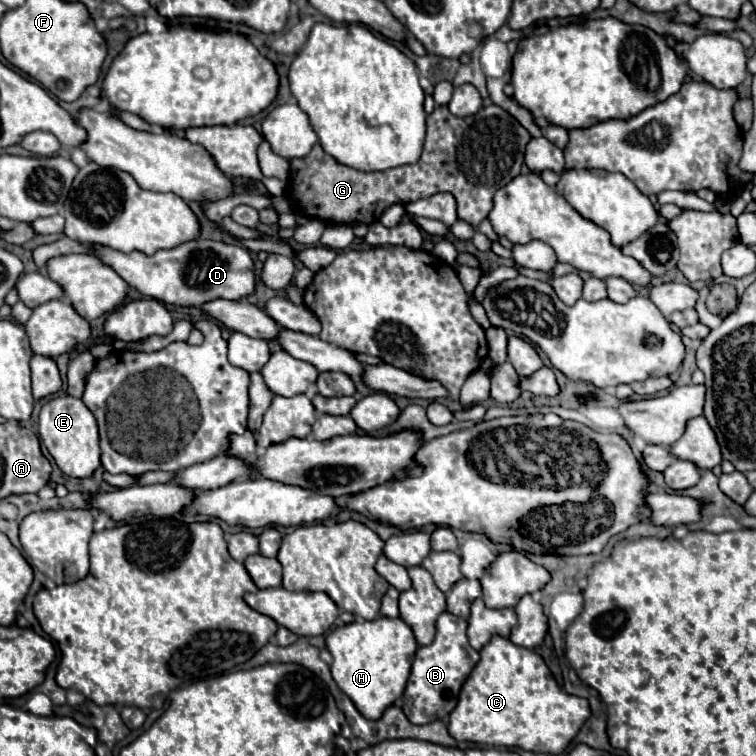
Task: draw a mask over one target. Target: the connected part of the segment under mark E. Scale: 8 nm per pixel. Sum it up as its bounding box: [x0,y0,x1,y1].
[40,395,100,477]

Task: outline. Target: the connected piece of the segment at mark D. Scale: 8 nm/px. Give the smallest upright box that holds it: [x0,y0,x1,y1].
[94,239,256,307]

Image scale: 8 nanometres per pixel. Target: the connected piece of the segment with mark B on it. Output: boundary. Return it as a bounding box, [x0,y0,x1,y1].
[402,611,478,725]

